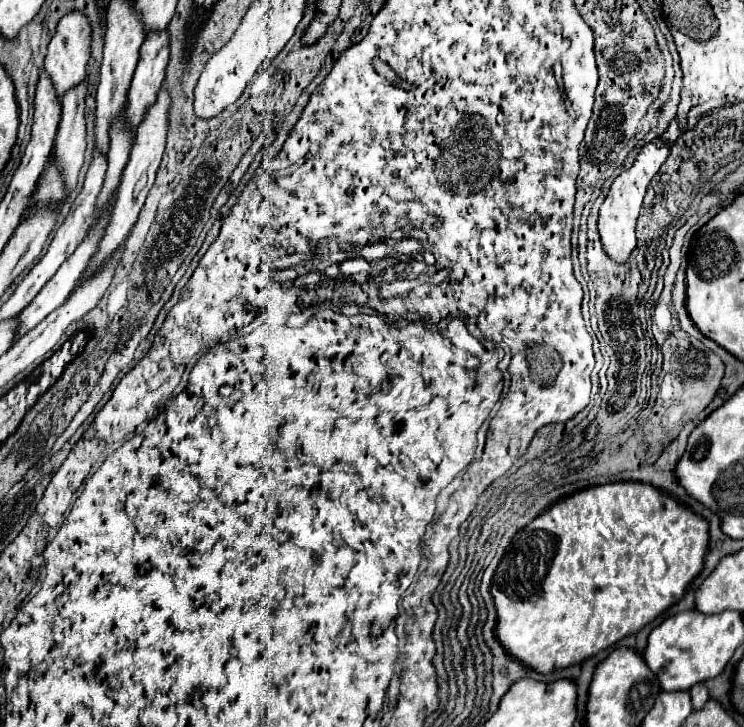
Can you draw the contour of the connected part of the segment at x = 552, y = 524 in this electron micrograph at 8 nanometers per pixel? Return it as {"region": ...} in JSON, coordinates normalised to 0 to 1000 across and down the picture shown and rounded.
{"region":[[[832,662],[832,664],[789,670],[789,673],[781,673],[770,681],[743,692],[735,703],[722,708],[714,719],[708,719],[703,728],[698,728],[692,733],[692,739],[687,741],[684,752],[679,755],[679,763],[663,791],[657,816],[665,827],[665,838],[668,838],[668,862],[665,862],[668,879],[673,882],[679,895],[692,909],[698,909],[708,917],[716,917],[722,926],[741,926],[746,920],[759,920],[765,915],[776,915],[776,912],[792,906],[794,901],[821,890],[832,879],[862,868],[870,857],[875,857],[883,846],[888,846],[894,838],[899,838],[905,829],[910,829],[918,821],[923,805],[945,780],[948,758],[953,750],[950,728],[953,728],[953,719],[948,719],[948,714],[942,714],[942,708],[931,708],[931,703],[913,695],[905,684],[899,684],[888,673],[870,667],[870,664],[859,664],[859,662]]]}

